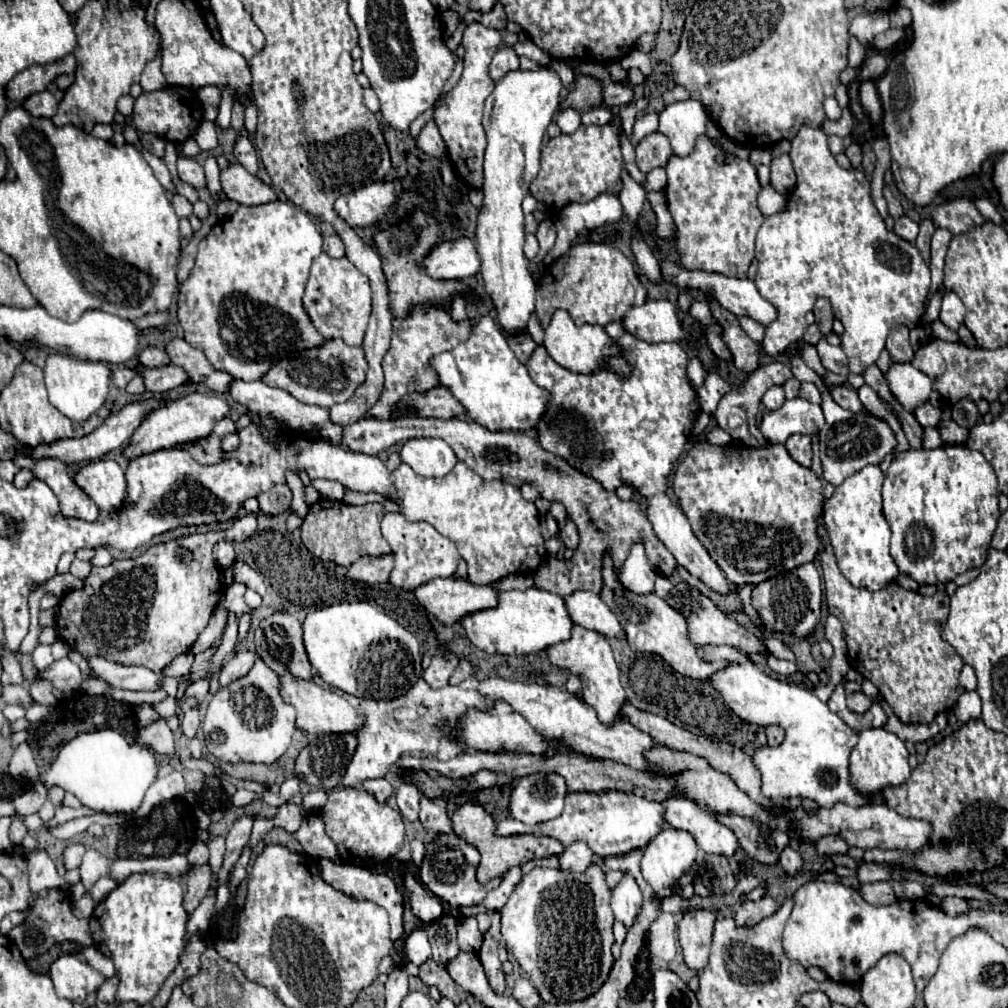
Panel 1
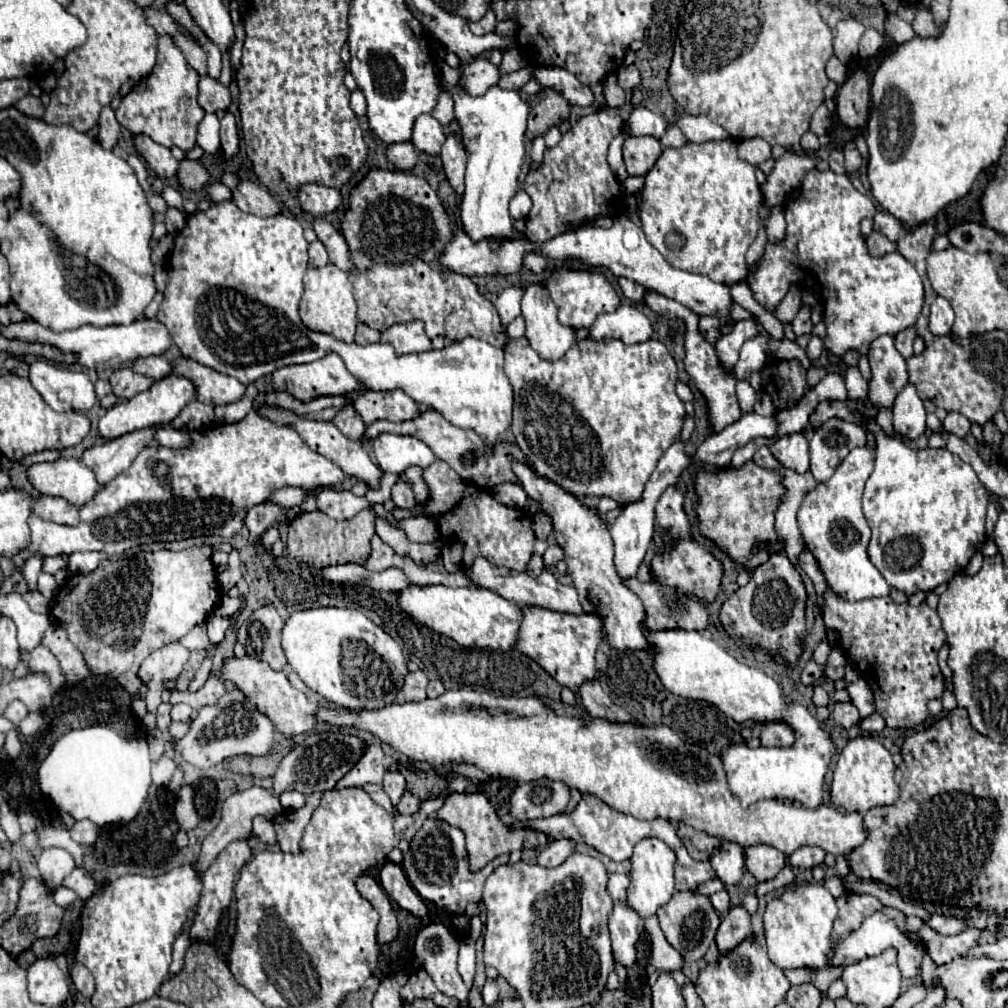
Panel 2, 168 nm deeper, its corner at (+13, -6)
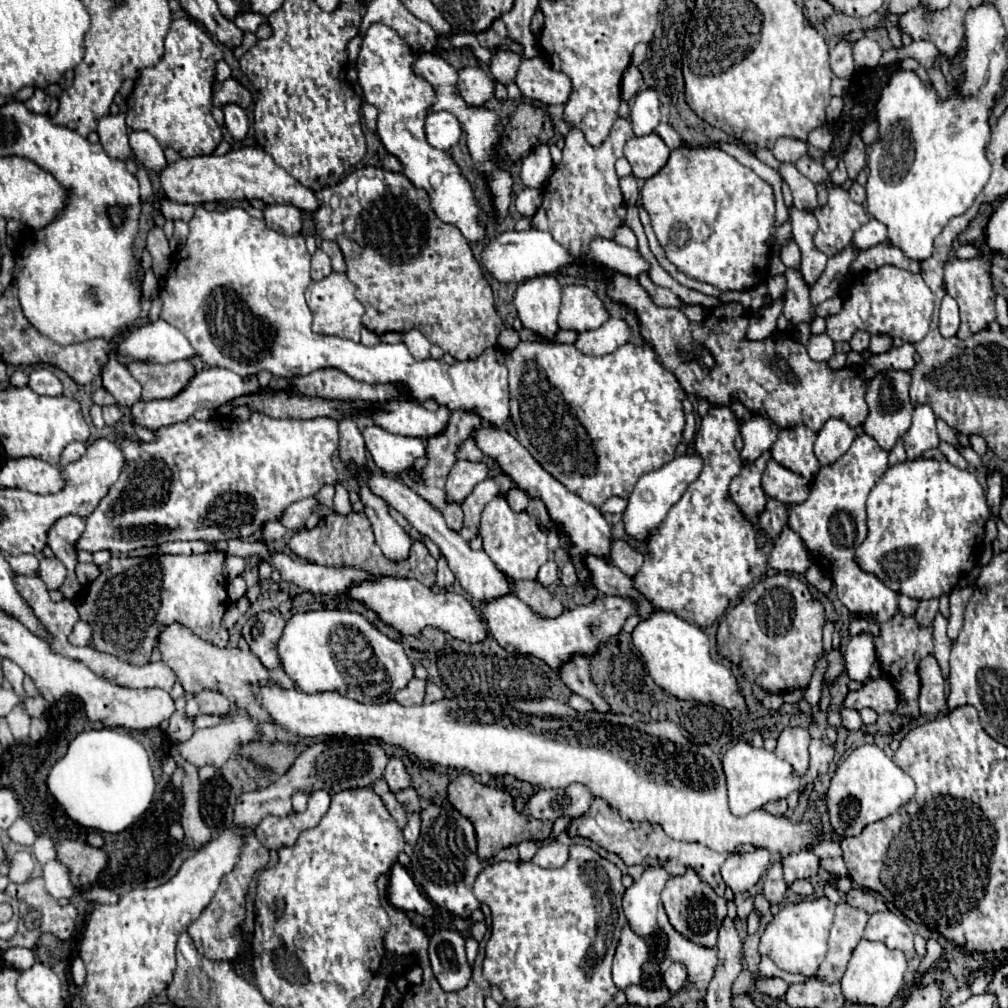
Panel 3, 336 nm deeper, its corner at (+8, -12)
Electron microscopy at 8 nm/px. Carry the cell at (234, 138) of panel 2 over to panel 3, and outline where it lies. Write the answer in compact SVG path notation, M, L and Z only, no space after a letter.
M228 104L224 106L224 118L226 118L226 130L230 132L230 136L238 142L244 140L248 134L248 126L250 126L246 112L236 104Z

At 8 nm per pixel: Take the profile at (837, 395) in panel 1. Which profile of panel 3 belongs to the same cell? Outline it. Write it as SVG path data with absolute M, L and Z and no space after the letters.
M904 460L888 466L884 476L874 484L866 500L868 538L856 550L856 562L866 572L878 576L890 590L916 598L930 600L950 594L954 586L974 570L982 554L984 526L990 520L986 494L976 478L976 472L960 470L948 460Z

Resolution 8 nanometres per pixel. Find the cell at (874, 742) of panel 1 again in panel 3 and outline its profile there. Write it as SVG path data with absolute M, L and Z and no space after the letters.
M866 744L856 748L836 770L828 796L828 816L834 832L840 838L856 836L870 822L878 822L890 814L894 814L900 806L904 806L916 792L914 780L904 774L876 744Z

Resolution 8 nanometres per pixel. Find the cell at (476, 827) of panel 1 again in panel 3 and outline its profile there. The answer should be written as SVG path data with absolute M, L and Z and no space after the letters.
M462 774L454 782L450 782L448 800L454 806L454 810L458 810L462 816L466 816L474 824L480 860L488 860L488 858L496 856L500 850L504 850L508 846L516 846L524 840L534 840L534 842L548 840L548 836L552 832L553 822L518 814L514 810L512 796L508 792L478 784L470 774Z

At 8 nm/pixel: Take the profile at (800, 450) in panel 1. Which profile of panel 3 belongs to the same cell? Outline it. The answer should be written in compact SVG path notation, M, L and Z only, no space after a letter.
M804 426L780 430L776 444L772 446L772 458L784 468L804 476L806 480L814 480L820 472L820 464L812 452L816 442L816 432Z

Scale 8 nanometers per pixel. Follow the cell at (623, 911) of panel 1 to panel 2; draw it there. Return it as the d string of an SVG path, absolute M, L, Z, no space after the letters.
M615 902L615 908L609 916L609 930L611 930L611 944L613 944L613 956L615 962L629 968L635 958L637 950L635 944L639 940L639 916L621 902Z

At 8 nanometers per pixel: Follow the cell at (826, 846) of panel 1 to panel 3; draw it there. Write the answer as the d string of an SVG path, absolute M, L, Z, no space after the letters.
M810 850L808 852L794 852L792 856L782 858L784 864L784 880L792 884L798 878L810 878L816 876L820 868L820 858L814 856Z

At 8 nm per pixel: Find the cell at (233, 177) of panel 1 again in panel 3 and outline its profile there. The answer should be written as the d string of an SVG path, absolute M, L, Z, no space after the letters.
M270 204L264 210L264 222L268 224L268 228L292 236L298 234L302 228L302 218L300 218L300 210L292 204Z

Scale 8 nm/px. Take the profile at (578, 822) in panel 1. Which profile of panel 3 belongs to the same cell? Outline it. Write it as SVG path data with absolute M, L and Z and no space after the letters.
M594 798L590 804L590 810L578 818L572 820L572 824L568 826L568 836L576 838L588 838L592 842L596 842L598 846L606 848L612 854L618 854L626 866L634 866L634 864L642 864L642 866L652 866L652 864L664 864L666 870L672 876L682 876L688 868L694 870L698 874L698 878L702 882L706 882L718 896L724 894L726 884L720 876L720 866L726 860L726 854L718 854L702 844L696 842L678 842L672 840L664 834L664 830L656 824L650 822L628 822L622 820L618 816L616 810L612 810L604 800Z

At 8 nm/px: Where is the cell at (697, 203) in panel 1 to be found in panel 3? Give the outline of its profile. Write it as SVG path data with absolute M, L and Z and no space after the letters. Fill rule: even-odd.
M720 148L674 150L666 166L644 182L640 198L668 260L686 276L714 284L720 290L750 290L768 280L766 266L770 254L768 238L774 230L774 192L754 170L738 164L730 154ZM704 212L724 212L724 216L704 216Z

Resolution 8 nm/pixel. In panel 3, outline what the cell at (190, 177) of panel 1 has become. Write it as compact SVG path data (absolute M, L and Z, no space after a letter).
M132 132L130 134L130 146L132 146L132 152L134 152L134 158L148 170L154 170L154 172L162 172L168 162L164 158L164 152L162 152L162 146L158 144L158 140L148 134L148 132Z

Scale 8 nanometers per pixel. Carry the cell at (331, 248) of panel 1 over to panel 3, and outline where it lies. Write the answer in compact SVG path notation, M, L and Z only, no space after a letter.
M318 248L318 250L312 254L312 280L322 280L322 278L328 276L330 272L332 272L330 258Z

